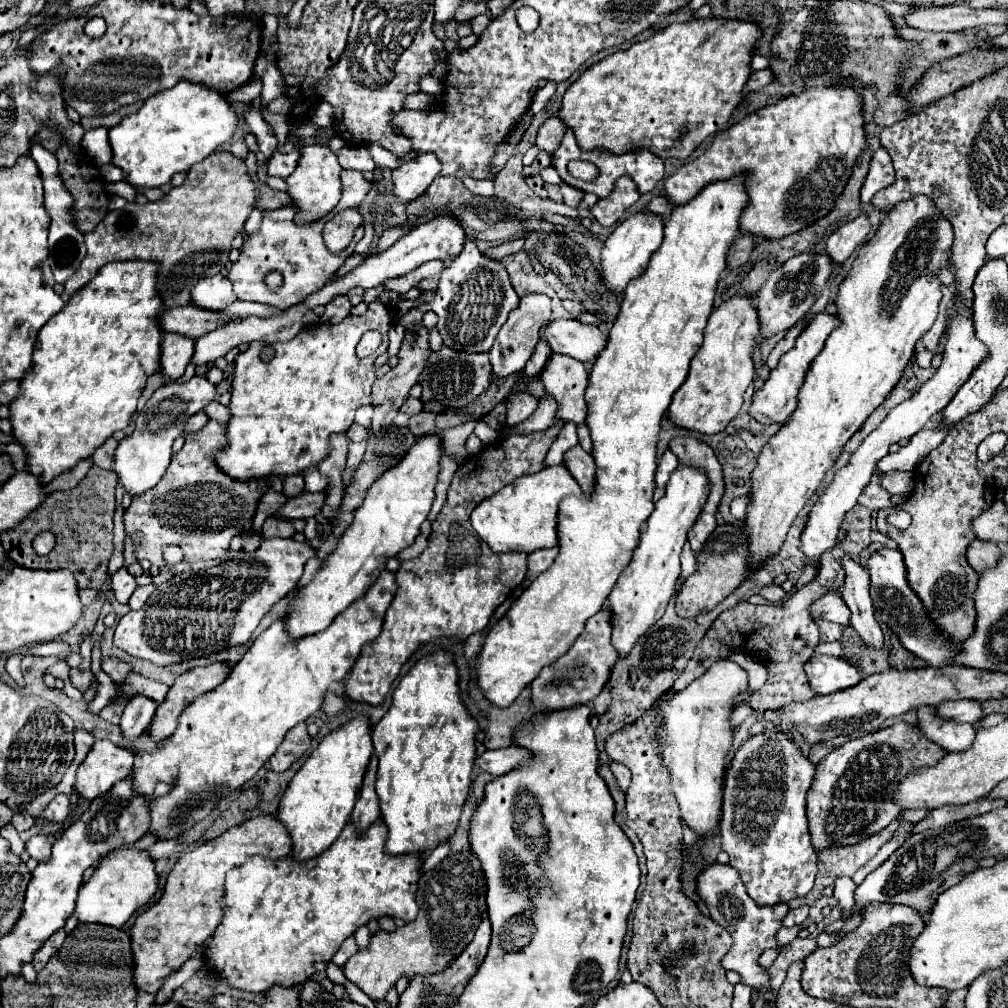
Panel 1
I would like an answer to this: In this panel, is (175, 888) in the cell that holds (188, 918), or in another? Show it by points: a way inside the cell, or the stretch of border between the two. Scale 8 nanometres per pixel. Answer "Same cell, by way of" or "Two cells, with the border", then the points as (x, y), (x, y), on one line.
Same cell, by way of (182, 905)

